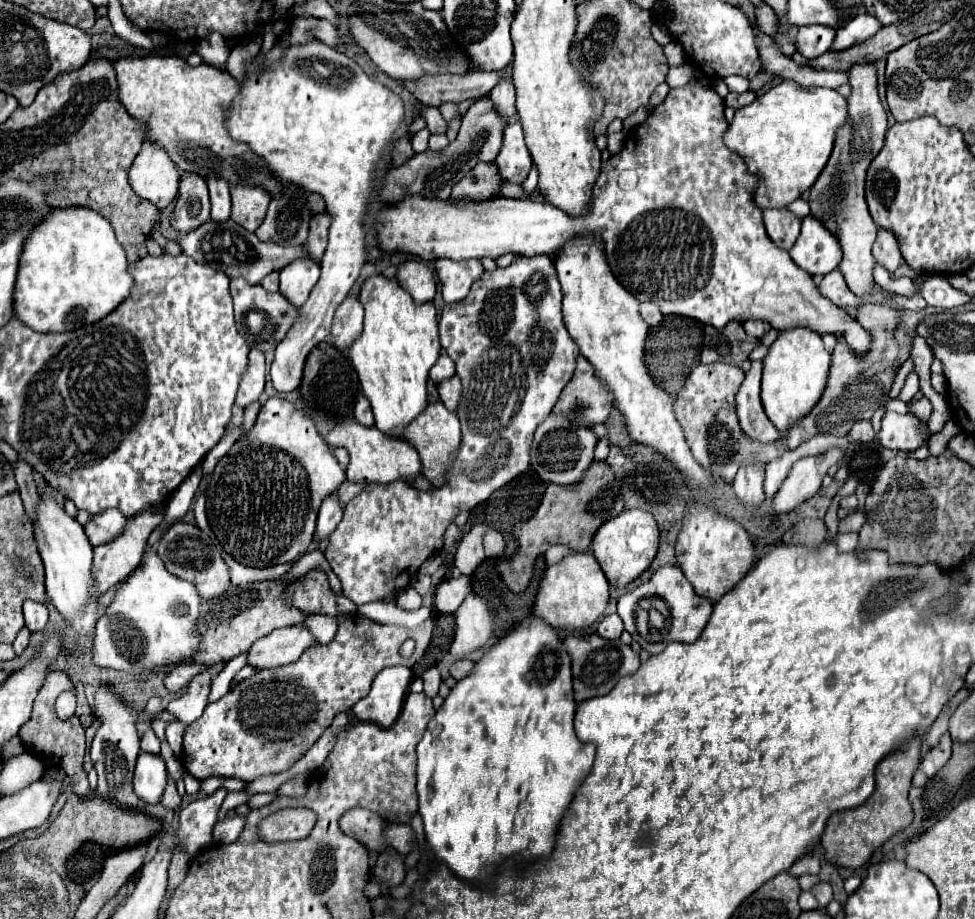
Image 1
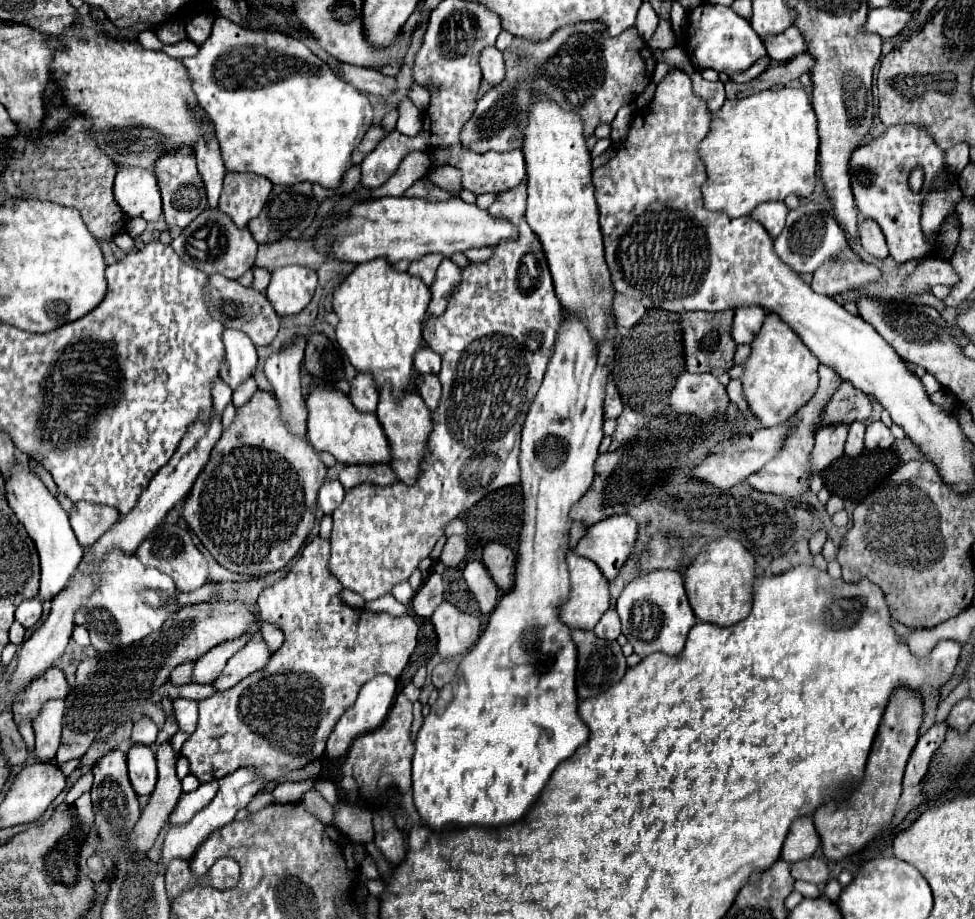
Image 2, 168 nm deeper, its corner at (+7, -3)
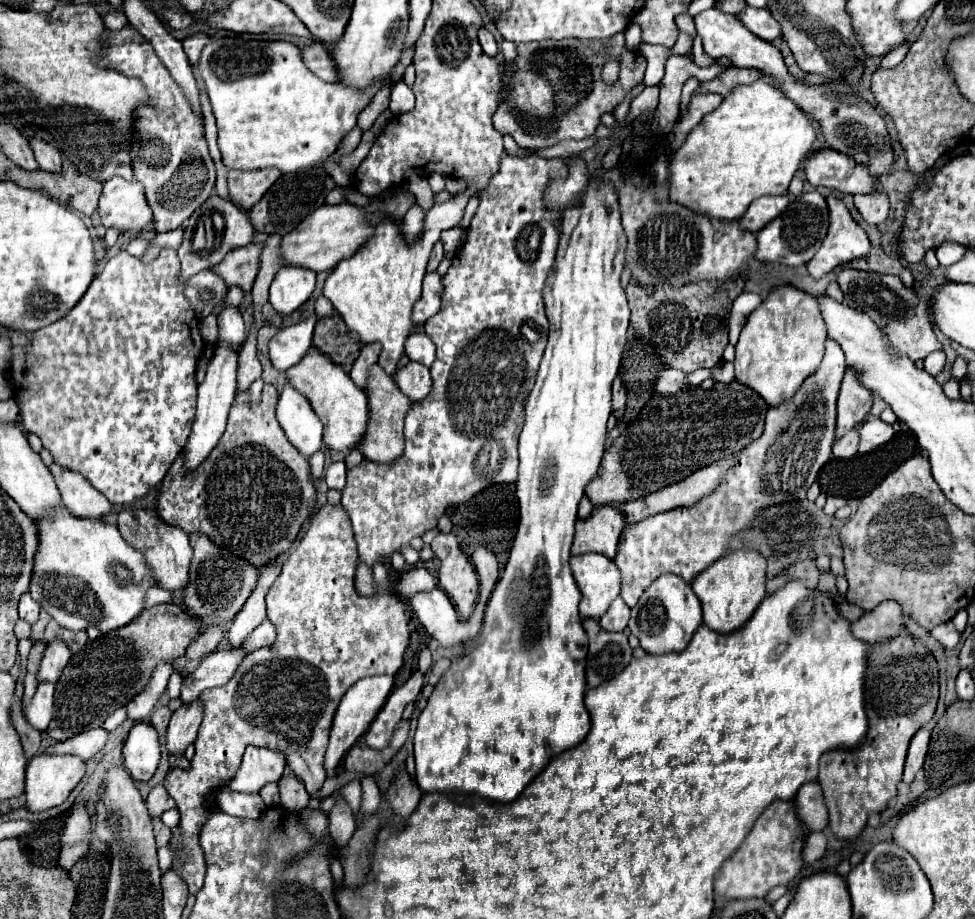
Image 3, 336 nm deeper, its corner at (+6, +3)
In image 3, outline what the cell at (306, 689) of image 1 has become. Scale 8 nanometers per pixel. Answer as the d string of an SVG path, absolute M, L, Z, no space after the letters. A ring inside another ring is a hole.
M324 504L310 520L310 526L306 528L298 546L288 554L280 576L266 596L268 620L276 628L276 642L268 648L250 652L240 662L228 684L200 694L204 702L204 720L196 736L196 752L190 760L190 768L172 768L164 778L164 788L176 800L180 810L181 843L186 853L183 860L175 856L172 867L182 872L190 894L198 894L206 874L206 862L198 844L198 832L212 812L208 798L212 792L224 788L224 784L234 778L246 746L254 744L264 748L280 748L286 754L288 768L304 782L308 794L312 796L326 780L324 754L328 746L328 734L336 712L334 708L338 708L344 692L366 676L396 674L402 666L402 656L410 638L406 604L392 592L370 598L360 596L354 588L356 562L358 552L348 514L340 504Z

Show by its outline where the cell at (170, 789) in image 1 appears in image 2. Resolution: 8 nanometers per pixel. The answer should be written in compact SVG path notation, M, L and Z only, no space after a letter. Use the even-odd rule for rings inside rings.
M169 742L161 744L161 746L157 748L157 768L159 768L159 780L157 780L157 786L155 786L155 790L153 790L153 794L151 794L151 798L149 798L147 808L141 812L139 822L135 824L133 832L127 836L125 852L129 852L129 854L147 852L147 850L153 846L153 842L157 840L157 836L159 836L161 828L167 824L167 820L169 820L169 816L171 816L173 808L177 806L179 796L181 796L181 792L183 792L183 790L181 790L181 782L179 782L179 778L177 778L177 774L175 774L175 762L177 762L177 758L175 758L175 752L173 752L171 744L169 744Z

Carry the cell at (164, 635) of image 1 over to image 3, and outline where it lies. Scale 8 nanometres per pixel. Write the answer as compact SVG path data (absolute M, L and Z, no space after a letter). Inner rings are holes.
M64 506L36 520L38 550L34 556L30 596L64 628L78 632L96 626L102 634L122 628L144 610L144 594L154 586L140 552L122 540L118 528L104 520L78 518Z

